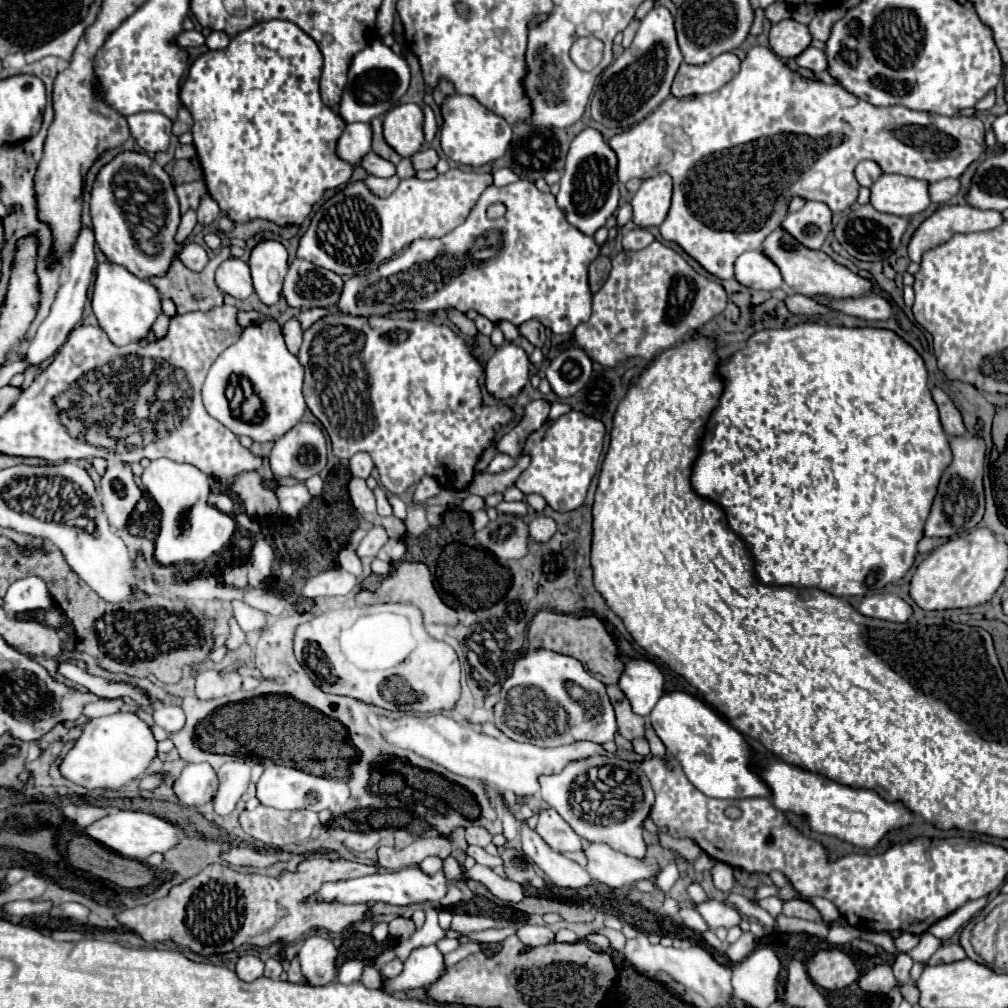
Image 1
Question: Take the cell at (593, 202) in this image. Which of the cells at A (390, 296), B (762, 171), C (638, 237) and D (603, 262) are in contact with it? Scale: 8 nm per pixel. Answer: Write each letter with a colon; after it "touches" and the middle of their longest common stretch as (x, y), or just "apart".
A: touches (567, 221)
B: touches (617, 162)
C: apart
D: apart

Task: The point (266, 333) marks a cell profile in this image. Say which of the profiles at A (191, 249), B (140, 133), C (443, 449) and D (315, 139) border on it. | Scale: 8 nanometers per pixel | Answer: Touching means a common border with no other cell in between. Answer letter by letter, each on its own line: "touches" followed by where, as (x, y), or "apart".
A: apart
B: apart
C: touches (303, 380)
D: apart

